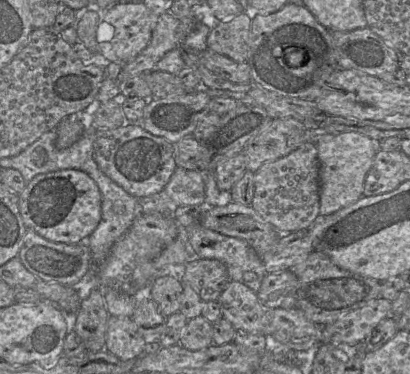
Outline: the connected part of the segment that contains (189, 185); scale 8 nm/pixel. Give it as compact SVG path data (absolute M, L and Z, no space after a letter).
M177 167L164 188L173 207L205 206L204 175Z

